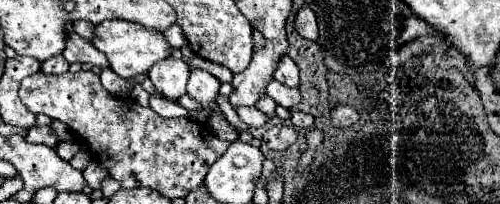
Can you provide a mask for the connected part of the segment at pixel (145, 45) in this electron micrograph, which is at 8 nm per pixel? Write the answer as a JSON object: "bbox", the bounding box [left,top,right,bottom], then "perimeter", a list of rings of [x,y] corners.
{"bbox":[92,21,172,79],"perimeter":[[[104,21],[100,25],[94,25],[92,45],[106,55],[112,71],[124,79],[134,79],[140,73],[148,73],[148,69],[156,61],[170,57],[170,49],[172,49],[162,33],[148,31],[142,25],[130,21]]]}

